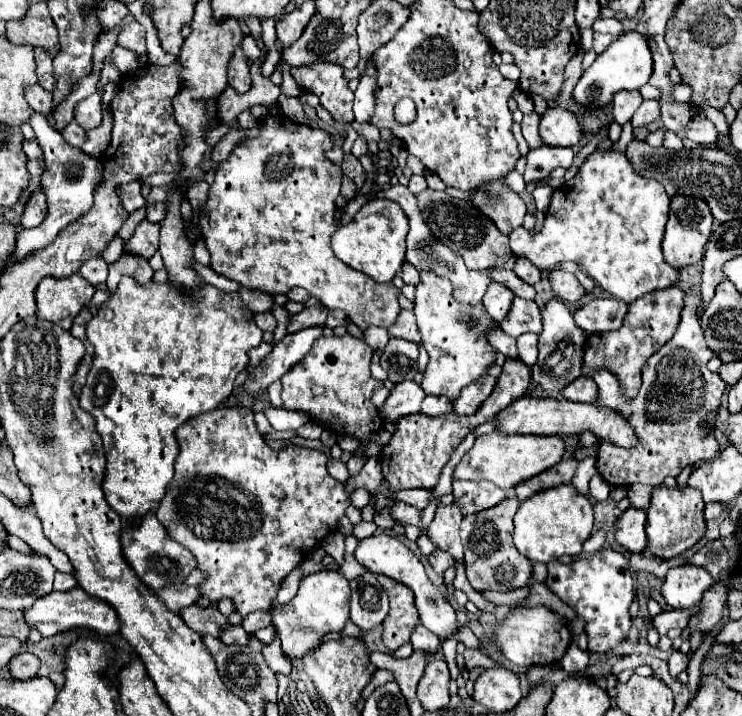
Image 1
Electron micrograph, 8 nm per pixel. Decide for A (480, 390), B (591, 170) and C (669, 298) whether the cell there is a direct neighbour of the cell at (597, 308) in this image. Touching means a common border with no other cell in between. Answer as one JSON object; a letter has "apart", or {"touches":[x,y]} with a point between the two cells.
{"A":"apart","B":{"touches":[618,299]},"C":{"touches":[614,329]}}

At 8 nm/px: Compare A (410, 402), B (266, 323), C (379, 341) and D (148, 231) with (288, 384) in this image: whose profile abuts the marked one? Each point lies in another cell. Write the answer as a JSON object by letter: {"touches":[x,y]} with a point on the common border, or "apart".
{"A":{"touches":[379,416]},"B":"apart","C":{"touches":[368,344]},"D":"apart"}

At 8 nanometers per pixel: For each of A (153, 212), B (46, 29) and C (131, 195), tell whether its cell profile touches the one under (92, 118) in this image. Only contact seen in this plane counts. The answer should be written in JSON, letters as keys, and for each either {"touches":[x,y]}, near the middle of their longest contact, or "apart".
{"A":"apart","B":"apart","C":"apart"}

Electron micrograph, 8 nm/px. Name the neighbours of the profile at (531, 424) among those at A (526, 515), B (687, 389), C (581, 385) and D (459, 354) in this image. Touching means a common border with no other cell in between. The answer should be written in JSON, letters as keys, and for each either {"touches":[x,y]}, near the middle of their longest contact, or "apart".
{"A":"apart","B":{"touches":[626,420]},"C":{"touches":[578,401]},"D":"apart"}

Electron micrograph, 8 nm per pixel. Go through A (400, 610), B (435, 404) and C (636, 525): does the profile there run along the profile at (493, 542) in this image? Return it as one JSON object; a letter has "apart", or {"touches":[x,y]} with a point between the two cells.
{"A":"apart","B":"apart","C":"apart"}

